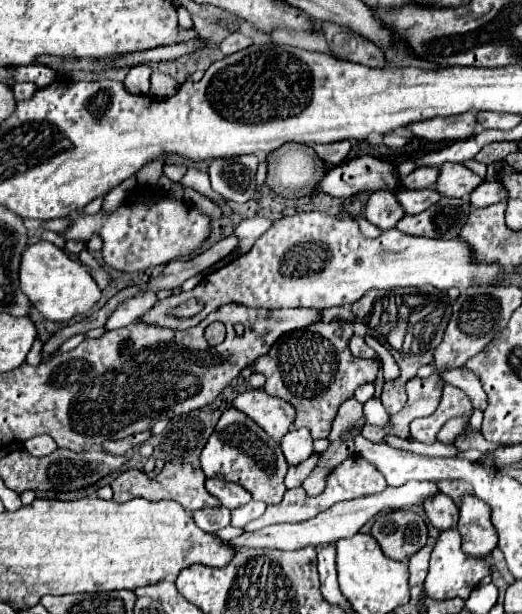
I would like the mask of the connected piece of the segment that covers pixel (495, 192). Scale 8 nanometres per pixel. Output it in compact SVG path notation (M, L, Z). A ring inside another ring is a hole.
M483 182L471 192L469 204L475 206L475 208L483 208L483 206L489 206L489 204L497 204L499 200L503 200L503 196L505 196L505 192L503 192L501 184Z

